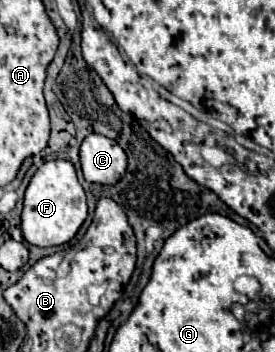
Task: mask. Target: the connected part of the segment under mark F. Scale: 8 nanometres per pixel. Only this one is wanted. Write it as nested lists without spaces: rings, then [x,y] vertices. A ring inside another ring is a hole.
[[[48,160],[32,176],[22,210],[22,234],[28,244],[34,246],[62,246],[68,244],[88,218],[86,194],[78,182],[78,174],[68,160]]]

